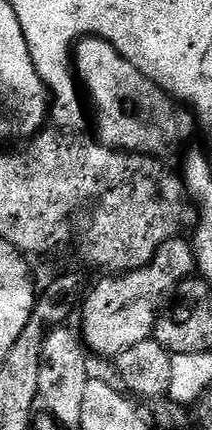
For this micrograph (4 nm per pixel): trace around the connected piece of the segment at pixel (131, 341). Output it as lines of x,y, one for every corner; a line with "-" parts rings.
176,238
165,242
165,246
161,246
161,250
157,250
157,254
143,268
103,278
88,294
87,301
81,304
81,339
84,345
94,355
96,352
99,356
114,358
129,350
129,346
152,339
155,320
165,301
183,281
192,279
196,272
194,247
188,241
186,244
183,238

